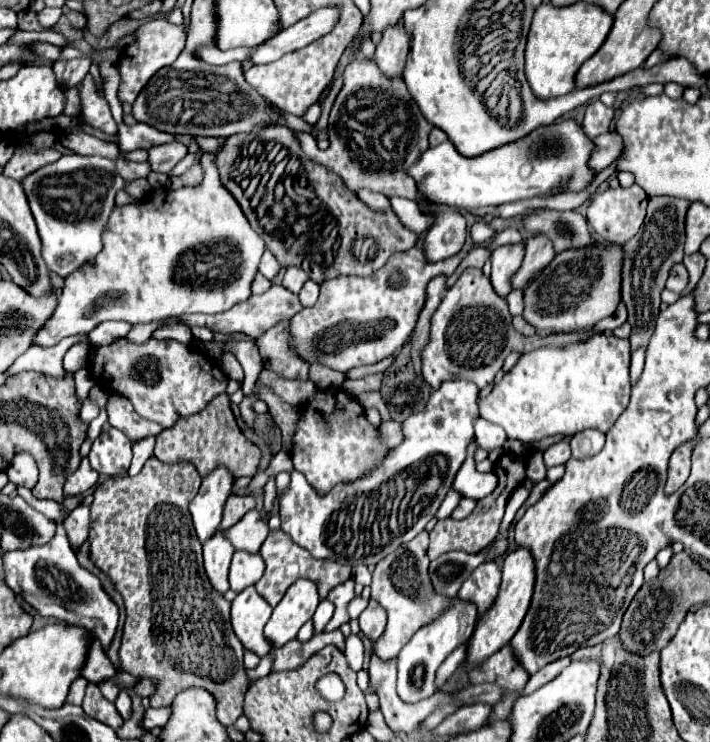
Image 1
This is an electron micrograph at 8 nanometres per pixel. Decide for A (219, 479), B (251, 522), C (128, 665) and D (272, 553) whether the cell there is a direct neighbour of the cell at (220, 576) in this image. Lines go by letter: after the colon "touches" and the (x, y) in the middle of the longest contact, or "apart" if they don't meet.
A: touches (212, 536)
B: touches (229, 540)
C: touches (206, 572)
D: apart

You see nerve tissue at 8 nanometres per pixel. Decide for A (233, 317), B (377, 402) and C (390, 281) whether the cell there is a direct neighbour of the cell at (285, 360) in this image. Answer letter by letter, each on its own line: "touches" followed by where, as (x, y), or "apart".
A: touches (271, 327)
B: apart
C: touches (293, 347)

